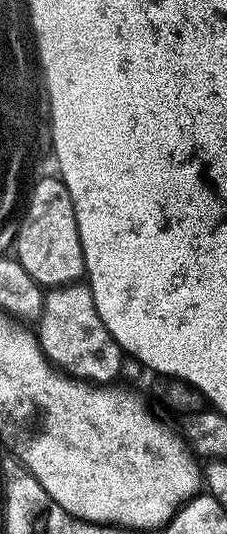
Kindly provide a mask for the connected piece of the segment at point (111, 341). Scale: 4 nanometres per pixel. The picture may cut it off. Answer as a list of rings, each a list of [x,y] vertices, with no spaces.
[[[76,284],[48,289],[44,293],[40,312],[41,325],[35,328],[35,335],[54,368],[98,386],[116,381],[113,379],[121,372],[123,353],[115,338],[111,338],[107,326],[103,326],[103,318],[99,318],[95,310],[88,287]]]

